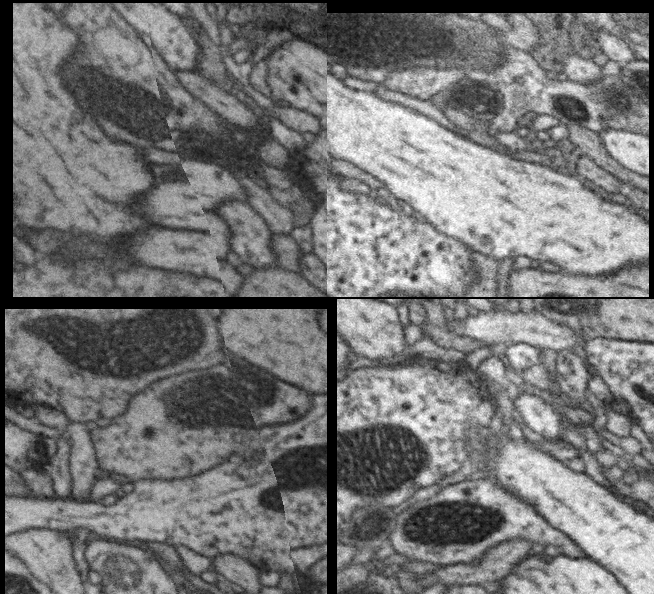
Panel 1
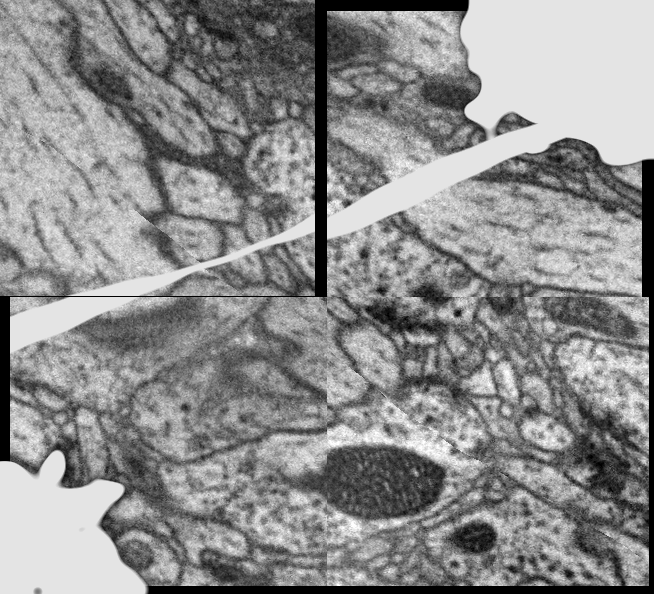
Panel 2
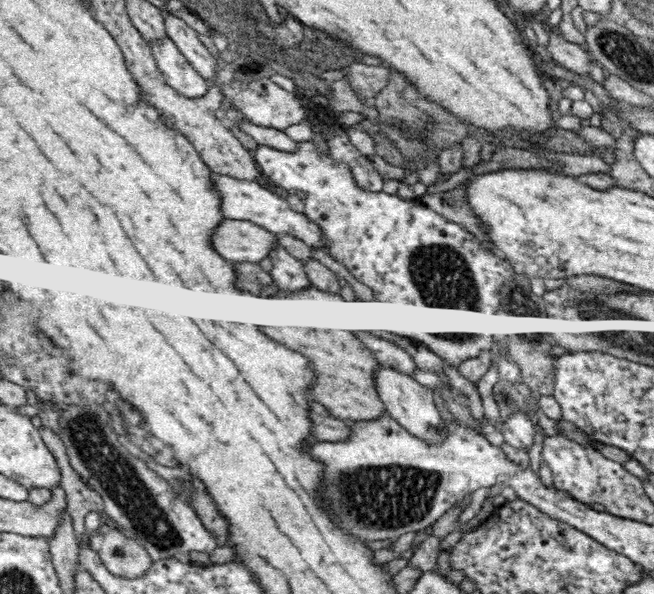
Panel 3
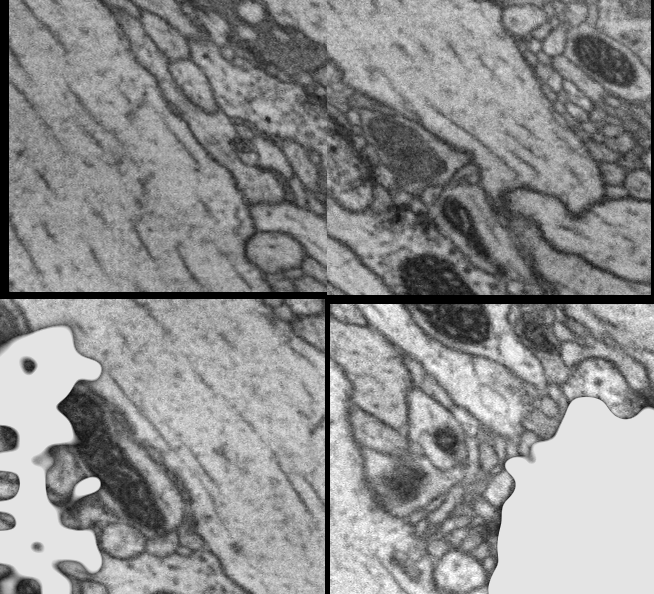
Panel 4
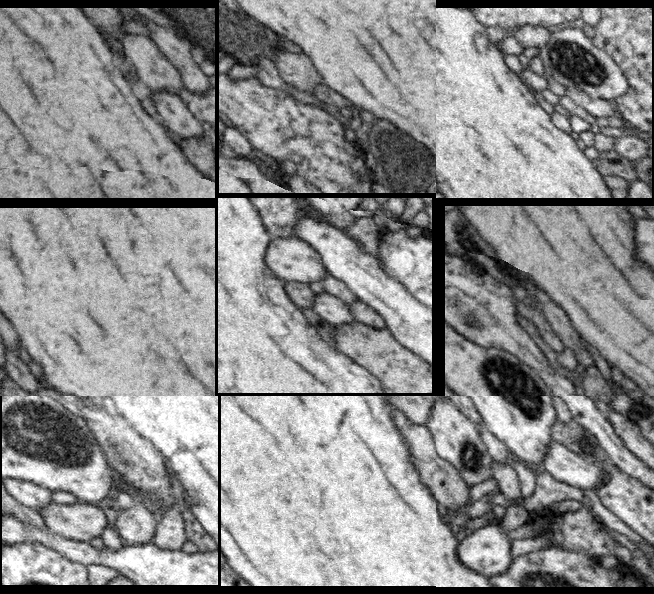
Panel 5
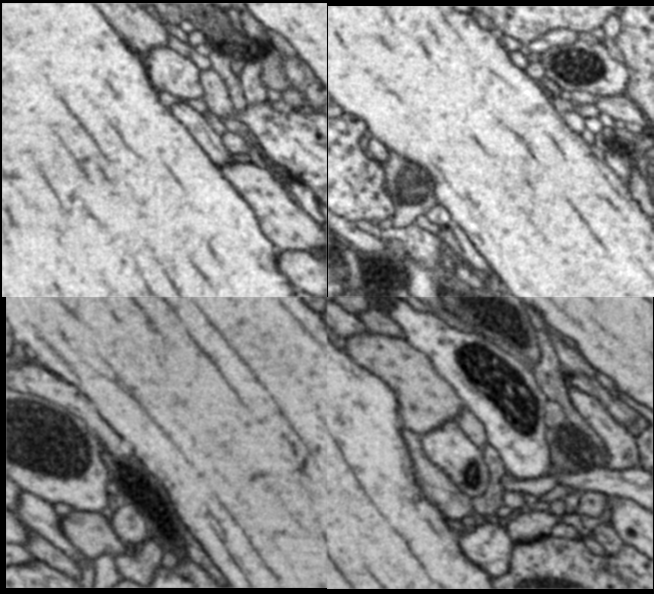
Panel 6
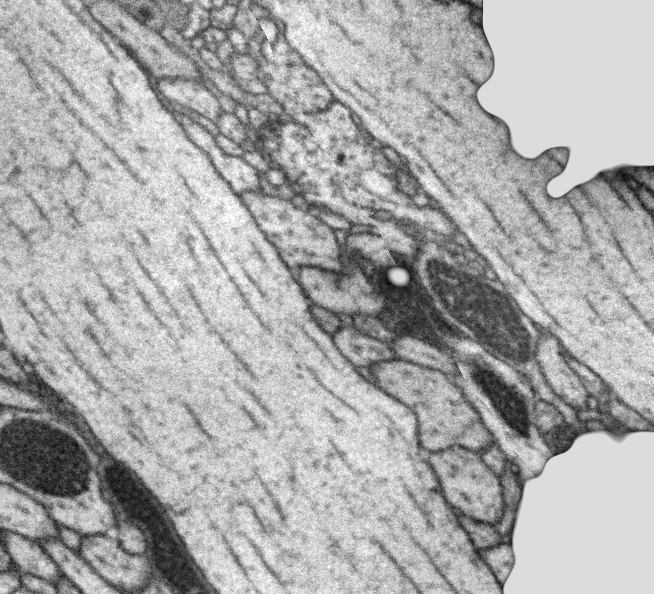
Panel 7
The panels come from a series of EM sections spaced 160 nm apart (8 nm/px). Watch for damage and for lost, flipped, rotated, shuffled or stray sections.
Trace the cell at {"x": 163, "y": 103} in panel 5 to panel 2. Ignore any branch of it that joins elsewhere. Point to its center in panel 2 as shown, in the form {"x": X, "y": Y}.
{"x": 141, "y": 32}

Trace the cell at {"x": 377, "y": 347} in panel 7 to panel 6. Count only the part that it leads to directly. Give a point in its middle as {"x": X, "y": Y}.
{"x": 341, "y": 322}

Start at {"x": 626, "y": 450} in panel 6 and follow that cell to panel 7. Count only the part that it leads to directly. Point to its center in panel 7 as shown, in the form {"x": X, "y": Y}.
{"x": 559, "y": 377}

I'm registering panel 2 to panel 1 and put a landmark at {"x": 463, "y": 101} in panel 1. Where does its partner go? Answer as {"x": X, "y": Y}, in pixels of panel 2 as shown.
{"x": 446, "y": 95}

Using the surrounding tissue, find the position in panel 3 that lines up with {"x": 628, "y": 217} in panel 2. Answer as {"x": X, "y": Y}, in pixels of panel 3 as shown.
{"x": 647, "y": 204}

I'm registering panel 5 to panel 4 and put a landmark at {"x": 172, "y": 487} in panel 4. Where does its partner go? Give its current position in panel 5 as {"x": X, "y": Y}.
{"x": 187, "y": 479}

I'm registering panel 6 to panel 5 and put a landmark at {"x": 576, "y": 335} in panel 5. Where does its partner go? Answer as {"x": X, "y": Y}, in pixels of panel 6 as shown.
{"x": 556, "y": 320}

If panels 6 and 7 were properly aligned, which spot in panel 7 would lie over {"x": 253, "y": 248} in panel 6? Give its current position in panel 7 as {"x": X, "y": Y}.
{"x": 256, "y": 254}

